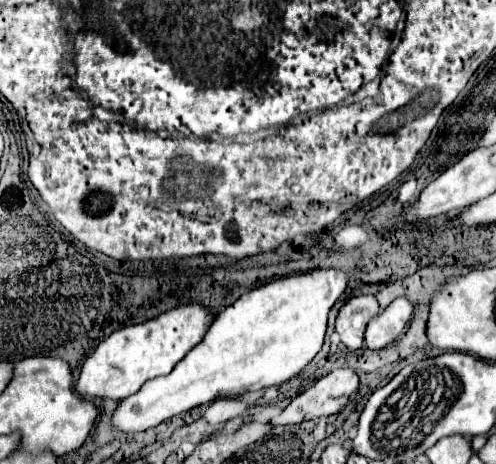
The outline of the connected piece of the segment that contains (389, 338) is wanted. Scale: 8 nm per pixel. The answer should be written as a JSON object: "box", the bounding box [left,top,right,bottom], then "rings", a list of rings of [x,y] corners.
{"box":[366,298,414,350],"rings":[[[398,298],[376,318],[372,318],[372,322],[366,328],[366,346],[372,350],[380,350],[394,342],[406,328],[412,316],[412,306],[414,304],[408,298]]]}

